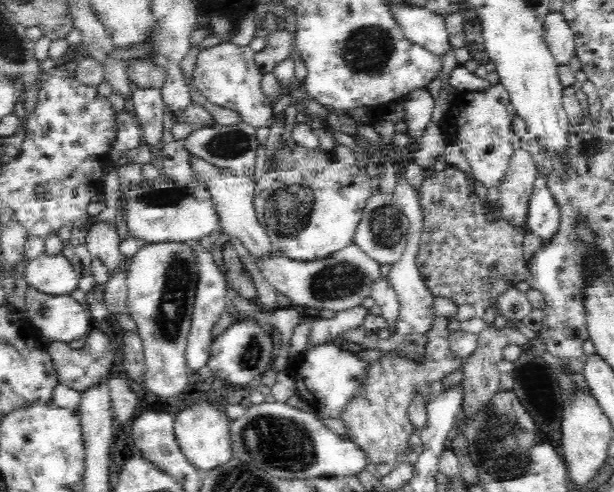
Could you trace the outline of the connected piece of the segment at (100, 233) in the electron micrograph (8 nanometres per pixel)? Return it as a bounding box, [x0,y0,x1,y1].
[85,221,121,272]

